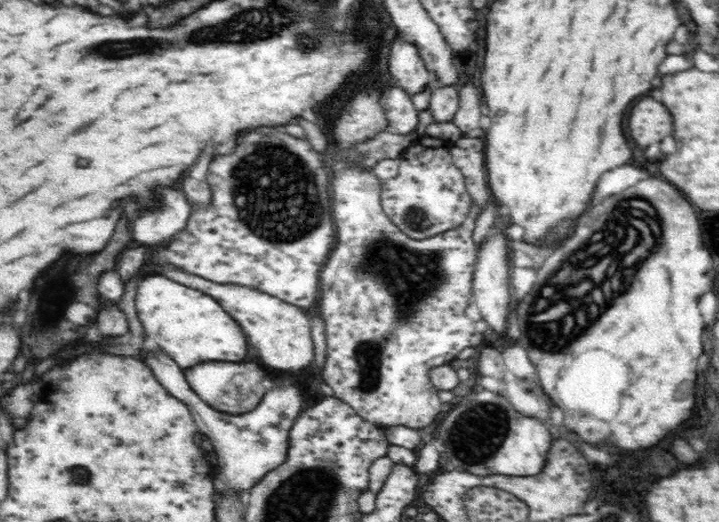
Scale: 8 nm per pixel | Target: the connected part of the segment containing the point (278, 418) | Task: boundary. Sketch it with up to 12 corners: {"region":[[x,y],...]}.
{"region":[[158,348],[142,362],[190,406],[234,494],[287,457],[302,395],[280,386],[240,415],[210,408]]}

